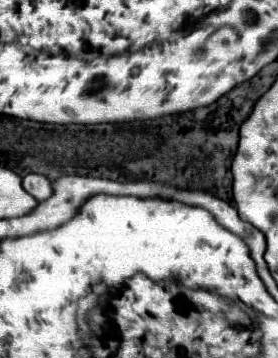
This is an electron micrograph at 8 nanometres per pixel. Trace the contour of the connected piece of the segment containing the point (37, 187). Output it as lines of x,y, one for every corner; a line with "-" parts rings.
27,174
25,178
23,178
23,188
35,198
35,200
43,200
43,198
49,198
49,194
53,192
53,188
51,188
51,182
45,178
45,176
41,176
41,174

